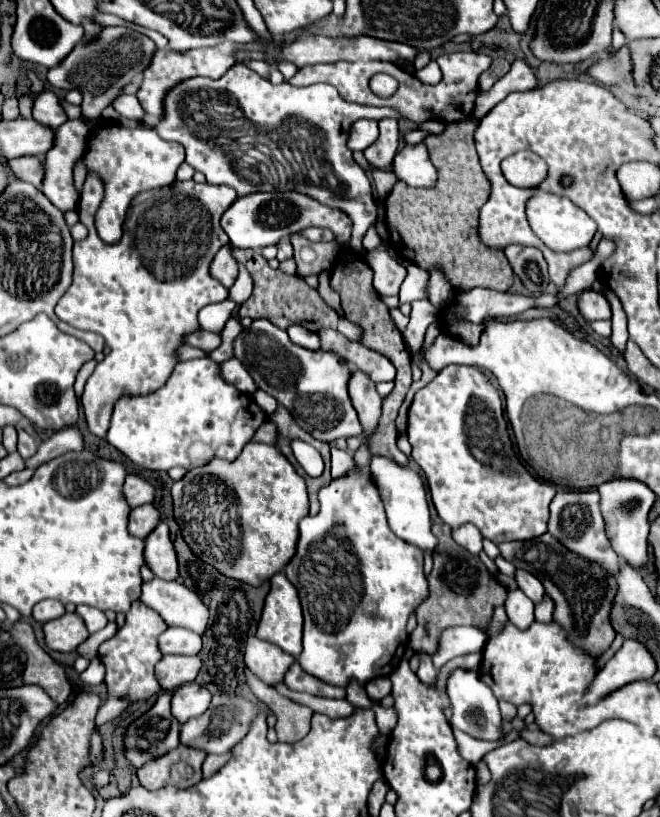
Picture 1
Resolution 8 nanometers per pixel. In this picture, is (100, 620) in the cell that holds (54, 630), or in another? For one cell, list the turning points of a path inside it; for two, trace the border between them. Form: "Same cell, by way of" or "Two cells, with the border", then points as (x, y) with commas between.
Two cells, with the border (76, 612), (83, 619), (83, 622), (86, 624), (86, 627), (88, 628), (88, 631), (91, 634)

